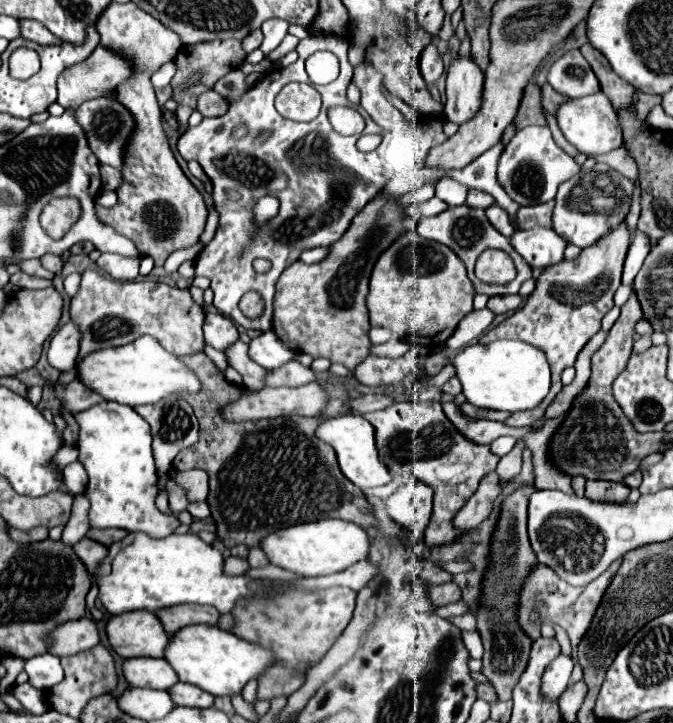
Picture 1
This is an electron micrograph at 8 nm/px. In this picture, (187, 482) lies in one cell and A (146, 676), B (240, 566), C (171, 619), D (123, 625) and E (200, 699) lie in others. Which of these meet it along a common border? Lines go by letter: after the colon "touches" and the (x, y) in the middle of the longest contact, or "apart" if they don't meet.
A: apart
B: apart
C: apart
D: apart
E: apart

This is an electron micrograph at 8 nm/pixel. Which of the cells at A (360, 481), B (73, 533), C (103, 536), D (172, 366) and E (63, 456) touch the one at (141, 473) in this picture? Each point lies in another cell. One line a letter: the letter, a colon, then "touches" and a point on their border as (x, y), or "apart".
A: apart
B: touches (89, 509)
C: touches (111, 527)
D: touches (119, 402)
E: touches (77, 452)

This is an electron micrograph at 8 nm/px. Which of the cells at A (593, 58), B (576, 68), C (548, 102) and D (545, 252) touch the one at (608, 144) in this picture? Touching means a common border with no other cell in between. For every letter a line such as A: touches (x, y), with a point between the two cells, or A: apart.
A: touches (609, 101)
B: touches (583, 96)
C: touches (559, 104)
D: apart

